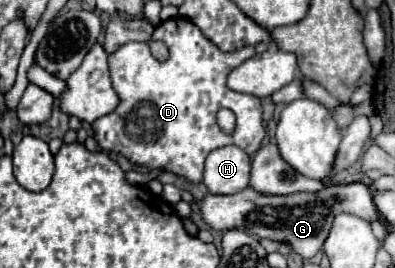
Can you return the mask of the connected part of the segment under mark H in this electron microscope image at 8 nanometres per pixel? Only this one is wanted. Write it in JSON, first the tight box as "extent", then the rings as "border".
{"extent":[204,147,250,195],"border":[[[218,147],[206,157],[204,185],[216,195],[234,195],[248,187],[250,155],[240,147]]]}

